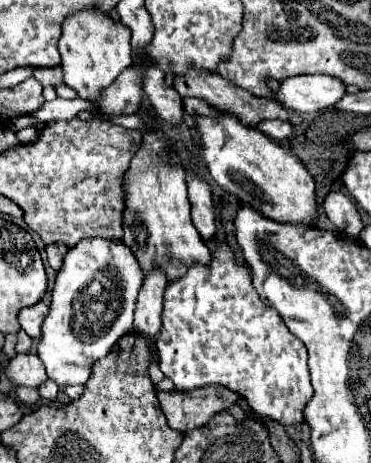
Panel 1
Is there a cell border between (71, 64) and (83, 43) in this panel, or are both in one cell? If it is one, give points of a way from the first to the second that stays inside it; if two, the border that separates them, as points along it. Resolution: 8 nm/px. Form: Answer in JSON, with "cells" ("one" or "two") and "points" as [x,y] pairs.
{"cells":"one","points":[[83,56]]}

